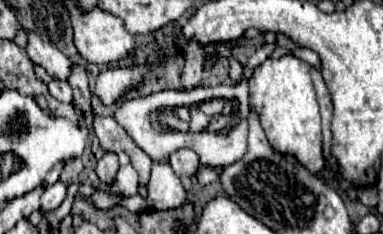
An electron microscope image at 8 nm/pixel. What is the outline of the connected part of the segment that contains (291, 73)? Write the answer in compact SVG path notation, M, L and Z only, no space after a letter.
M282 55L280 59L266 59L260 67L254 69L248 83L250 83L250 105L258 109L270 145L274 145L278 153L294 153L294 157L298 157L302 165L306 165L314 175L318 175L324 167L322 133L320 133L320 111L308 63L296 59L294 55Z

